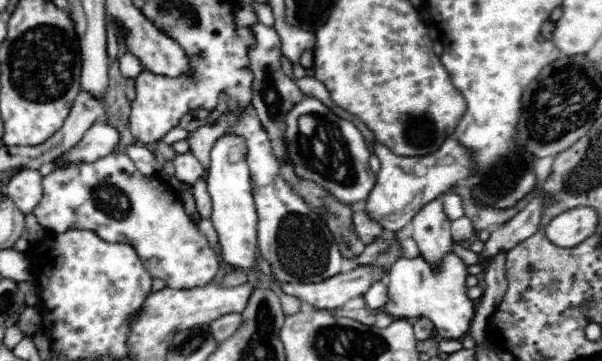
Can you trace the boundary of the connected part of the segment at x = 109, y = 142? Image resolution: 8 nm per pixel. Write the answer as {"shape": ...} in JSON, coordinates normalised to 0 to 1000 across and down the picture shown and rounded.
{"shape":[[[158,341],[138,385],[115,418],[108,418],[98,435],[98,463],[111,452],[131,452],[131,446],[161,446],[181,424],[188,424],[198,402],[198,363],[191,352],[181,352],[181,341]]]}

